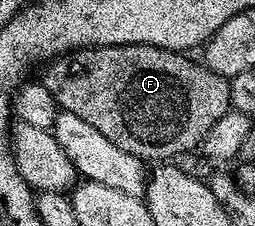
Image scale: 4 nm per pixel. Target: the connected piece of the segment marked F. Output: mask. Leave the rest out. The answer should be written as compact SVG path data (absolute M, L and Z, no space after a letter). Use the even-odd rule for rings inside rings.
M141 43L89 47L51 60L43 68L42 82L54 97L60 111L69 111L74 113L74 117L82 117L86 125L94 125L94 129L98 129L102 137L114 141L118 149L126 149L126 153L141 161L172 161L176 159L175 155L191 147L199 148L206 133L210 133L210 129L230 109L229 80L209 71L199 62L196 63L191 63L181 52Z

